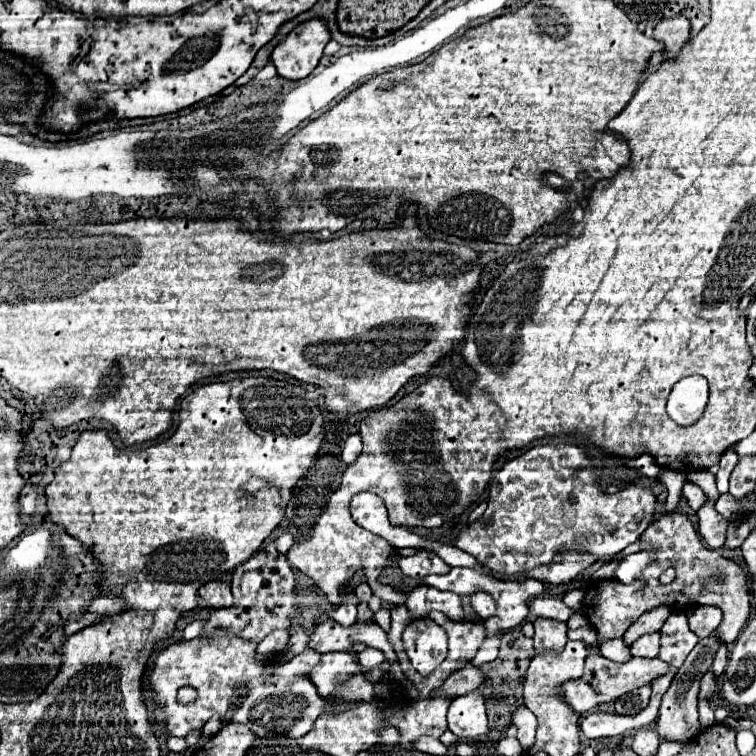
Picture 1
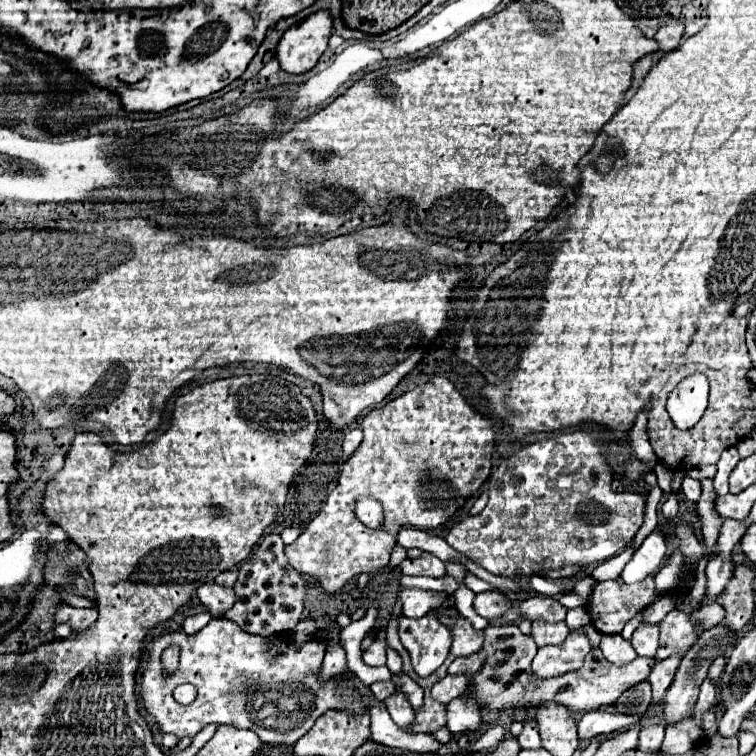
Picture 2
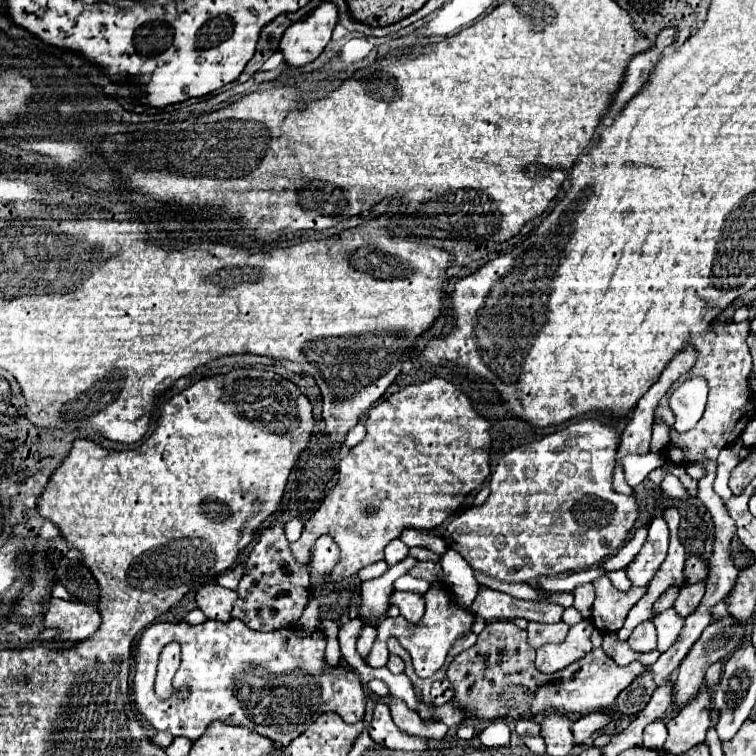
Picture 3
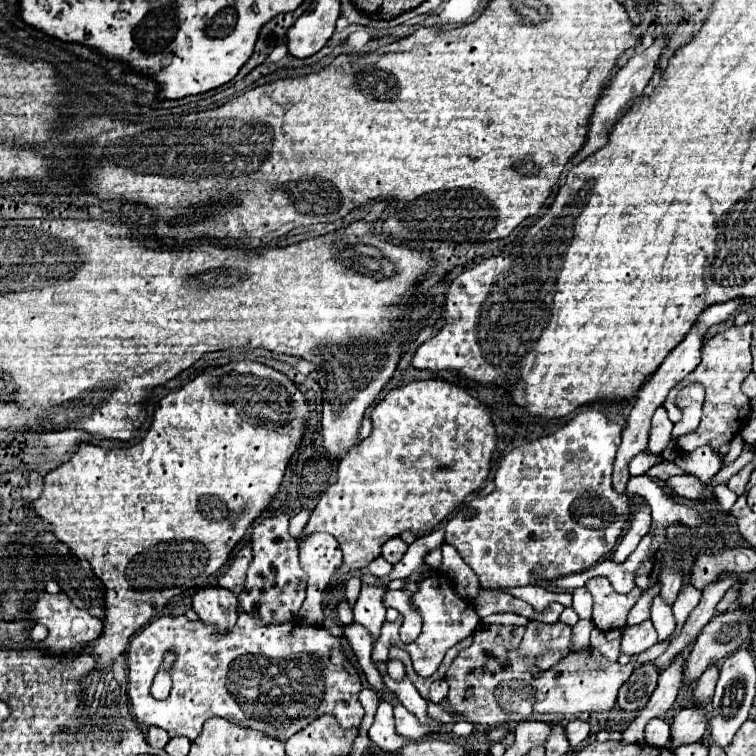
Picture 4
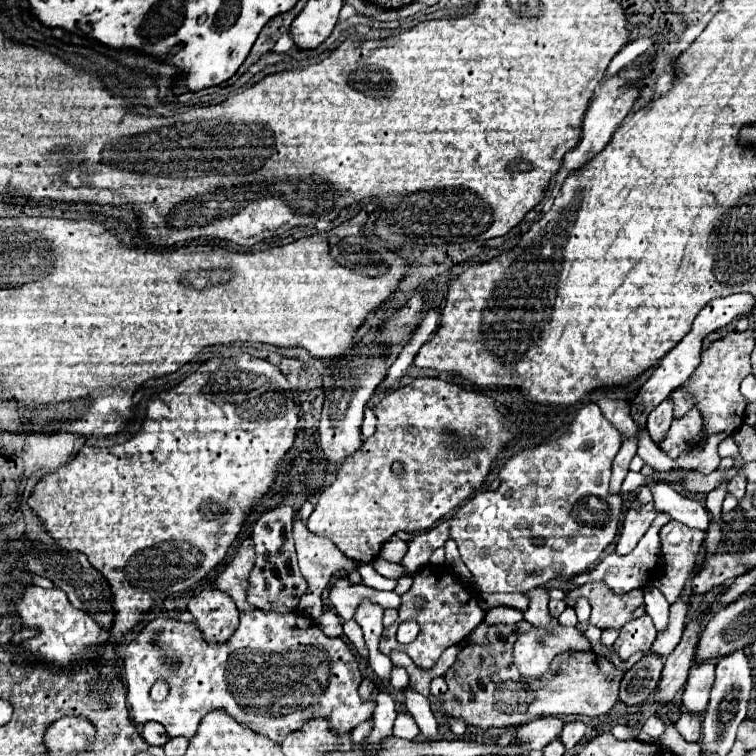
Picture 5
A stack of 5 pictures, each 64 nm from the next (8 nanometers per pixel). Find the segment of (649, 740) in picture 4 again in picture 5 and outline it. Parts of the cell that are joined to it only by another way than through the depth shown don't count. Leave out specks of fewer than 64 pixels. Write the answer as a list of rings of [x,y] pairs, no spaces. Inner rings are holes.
[[[650,716],[650,718],[644,722],[644,728],[642,728],[642,730],[650,736],[652,742],[658,742],[660,736],[664,734],[666,726],[664,726],[664,722],[662,722],[658,716]]]

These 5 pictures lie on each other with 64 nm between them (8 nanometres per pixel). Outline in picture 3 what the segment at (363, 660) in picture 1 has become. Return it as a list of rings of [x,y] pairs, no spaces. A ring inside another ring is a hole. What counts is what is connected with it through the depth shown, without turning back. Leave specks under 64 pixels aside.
[[[434,584],[434,588],[430,588],[426,594],[424,594],[424,600],[426,600],[426,612],[422,616],[422,620],[418,622],[418,626],[412,626],[408,624],[408,620],[404,620],[402,616],[398,616],[398,620],[384,620],[380,622],[378,626],[378,636],[376,636],[376,642],[370,650],[370,654],[366,656],[366,662],[374,668],[378,666],[384,666],[388,662],[388,648],[386,648],[386,640],[390,636],[396,636],[400,640],[400,644],[410,652],[412,656],[412,662],[414,662],[414,670],[420,678],[428,678],[432,676],[446,660],[448,656],[448,650],[452,648],[454,640],[472,628],[472,614],[468,614],[466,610],[462,610],[450,596],[448,596],[448,590],[446,586],[442,584]]]

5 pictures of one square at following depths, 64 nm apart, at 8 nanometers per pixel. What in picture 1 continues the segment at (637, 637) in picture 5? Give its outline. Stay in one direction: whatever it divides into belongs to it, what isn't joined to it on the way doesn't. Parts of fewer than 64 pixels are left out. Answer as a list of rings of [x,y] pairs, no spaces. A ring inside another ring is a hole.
[[[646,634],[632,644],[630,652],[632,656],[640,656],[640,658],[656,658],[658,646],[660,646],[660,634]]]

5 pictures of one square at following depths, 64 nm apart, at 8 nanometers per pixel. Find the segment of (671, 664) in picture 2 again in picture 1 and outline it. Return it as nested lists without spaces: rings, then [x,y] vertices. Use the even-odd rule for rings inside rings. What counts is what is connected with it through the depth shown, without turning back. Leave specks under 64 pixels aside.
[[[670,668],[670,672],[666,676],[656,678],[652,684],[652,698],[650,698],[650,706],[646,710],[642,710],[640,714],[634,716],[618,716],[618,714],[606,714],[606,712],[594,712],[588,718],[584,718],[584,722],[580,724],[582,732],[586,738],[594,740],[594,738],[624,738],[626,734],[646,728],[650,726],[656,716],[658,716],[658,706],[660,706],[660,698],[662,694],[668,690],[672,678],[674,678],[674,668]]]

